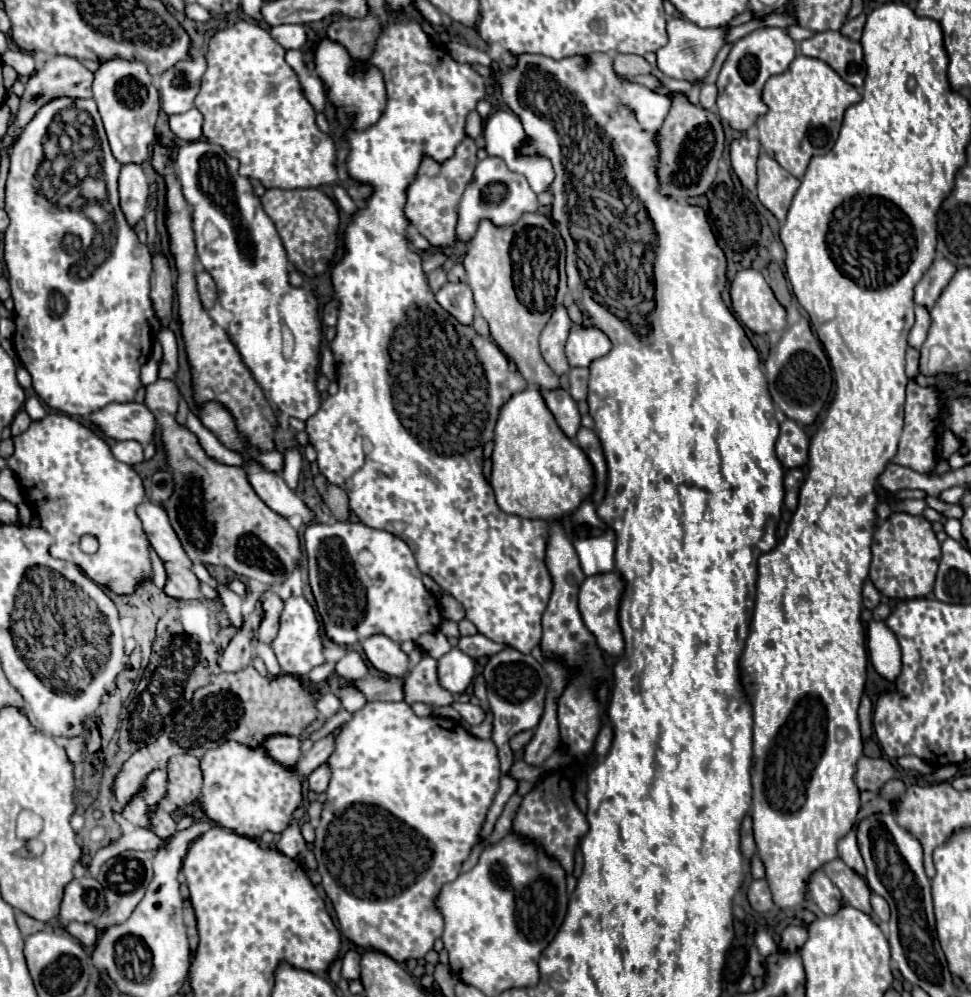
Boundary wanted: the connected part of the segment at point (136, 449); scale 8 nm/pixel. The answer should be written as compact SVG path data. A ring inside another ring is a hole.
M128 440L128 442L116 442L112 446L112 452L114 452L114 458L124 462L124 464L140 464L144 460L142 456L142 444L140 442L134 442L134 440Z

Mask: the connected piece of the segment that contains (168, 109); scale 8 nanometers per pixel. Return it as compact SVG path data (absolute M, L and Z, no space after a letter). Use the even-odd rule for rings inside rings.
M196 54L192 60L182 60L156 78L162 110L168 116L188 112L194 106L194 98L200 90L200 80L204 72L206 60L204 56Z

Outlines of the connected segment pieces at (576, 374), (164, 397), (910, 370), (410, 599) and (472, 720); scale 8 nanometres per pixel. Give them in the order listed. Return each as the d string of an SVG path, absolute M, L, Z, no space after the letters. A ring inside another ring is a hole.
M572 368L570 376L570 394L574 400L586 400L588 390L588 368Z
M156 380L146 386L144 404L162 428L162 442L168 452L168 470L174 476L174 494L164 510L176 530L186 554L194 562L220 564L236 574L254 578L266 586L278 586L300 564L298 532L286 518L272 512L252 490L244 468L224 466L208 458L198 438L176 422L180 392L174 380Z
M908 348L908 352L906 352L906 374L908 374L908 378L914 378L918 374L918 356L920 356L918 350Z
M334 522L334 524L310 524L304 532L304 544L308 552L310 586L316 598L316 608L324 624L326 636L336 642L350 646L362 642L368 636L384 634L396 644L416 640L426 632L436 632L442 622L442 614L436 598L424 588L422 572L416 566L414 554L402 538L364 526L362 522Z
M454 702L452 708L458 710L460 716L462 716L468 724L482 724L484 718L486 718L486 712L484 712L480 706L474 706L474 704L460 704L460 702Z

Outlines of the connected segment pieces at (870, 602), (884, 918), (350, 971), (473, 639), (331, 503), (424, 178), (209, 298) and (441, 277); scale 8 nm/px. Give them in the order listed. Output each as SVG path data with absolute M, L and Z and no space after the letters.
M870 580L864 582L864 608L874 610L880 604L880 592L874 588Z
M872 894L872 896L870 896L870 904L872 904L872 910L874 910L876 918L878 918L880 922L888 922L888 918L890 918L890 908L888 908L886 900L884 900L882 896L878 896L878 894Z
M350 950L342 958L342 978L358 980L360 978L360 952Z
M474 634L474 636L460 636L458 648L472 658L482 658L482 656L492 656L492 654L500 652L504 646L484 638L482 634Z
M322 474L314 478L314 486L318 488L322 500L336 516L336 520L348 520L348 496L344 494L344 490L340 490L340 486L332 486Z
M464 138L462 144L456 148L454 156L436 162L434 158L424 156L420 162L420 170L412 184L406 190L406 204L404 204L404 216L408 222L434 246L440 250L450 250L456 242L456 214L458 214L458 204L462 198L464 188L472 180L472 172L478 164L476 158L476 144L472 138Z
M200 272L196 276L196 280L198 280L198 292L200 292L202 306L206 310L210 310L216 304L216 284L208 272Z
M440 268L434 270L434 272L428 276L428 286L430 286L432 292L438 292L446 282L448 282L448 280L446 280L446 272L440 270Z

